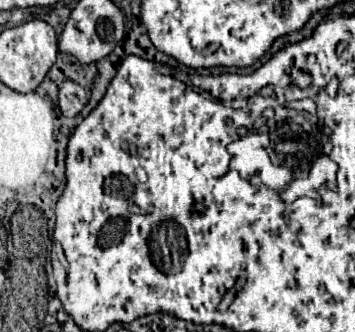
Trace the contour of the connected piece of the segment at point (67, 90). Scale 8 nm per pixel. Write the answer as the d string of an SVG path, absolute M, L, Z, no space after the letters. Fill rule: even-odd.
M64 80L58 86L58 100L60 100L60 110L64 116L76 116L86 106L88 94L80 84L72 80Z

